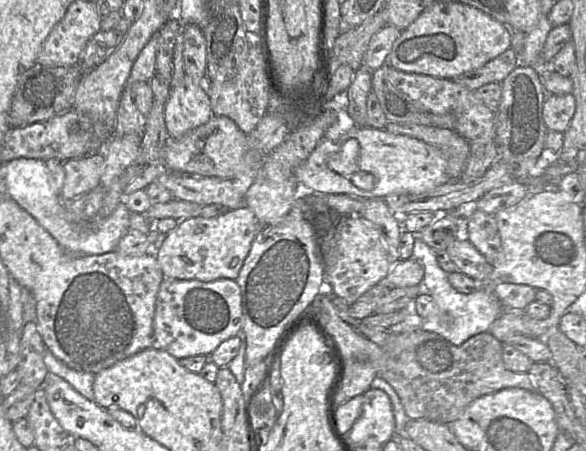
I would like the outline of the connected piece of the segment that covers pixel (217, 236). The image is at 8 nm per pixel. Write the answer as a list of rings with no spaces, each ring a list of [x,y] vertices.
[[[243,205],[214,218],[195,216],[177,221],[179,221],[177,227],[166,235],[157,257],[165,278],[178,280],[195,279],[202,282],[210,282],[220,278],[237,279],[259,230],[256,216],[248,206]]]

